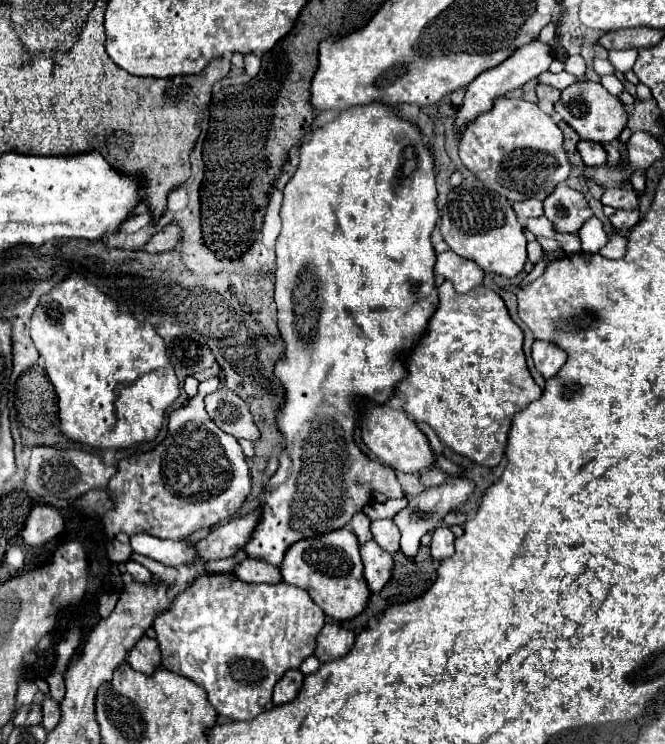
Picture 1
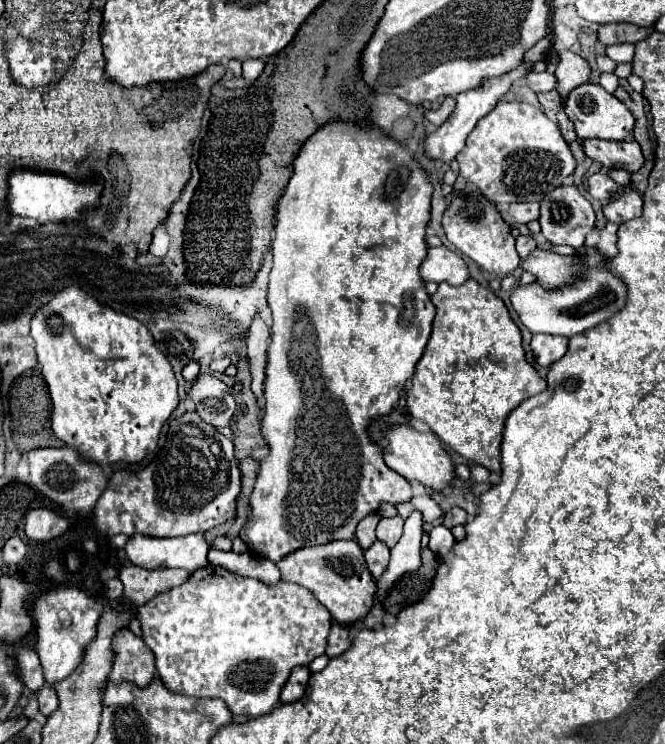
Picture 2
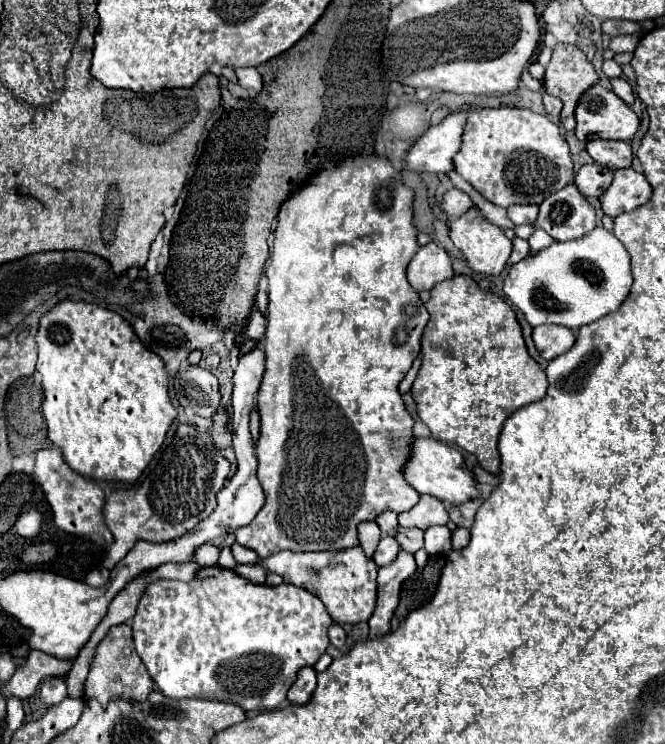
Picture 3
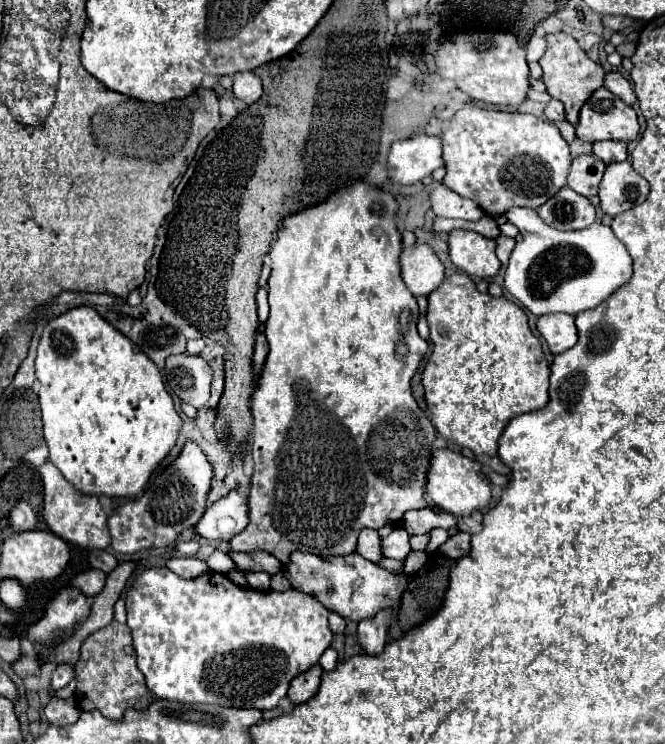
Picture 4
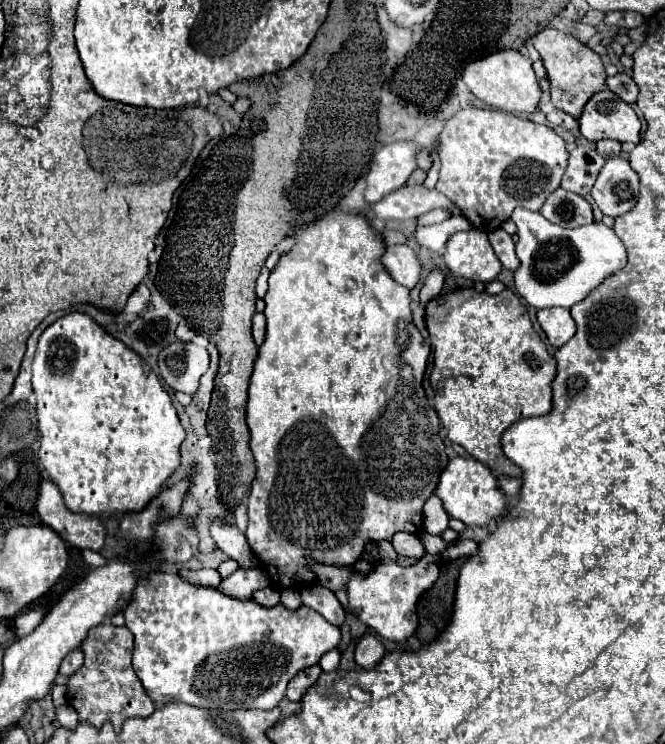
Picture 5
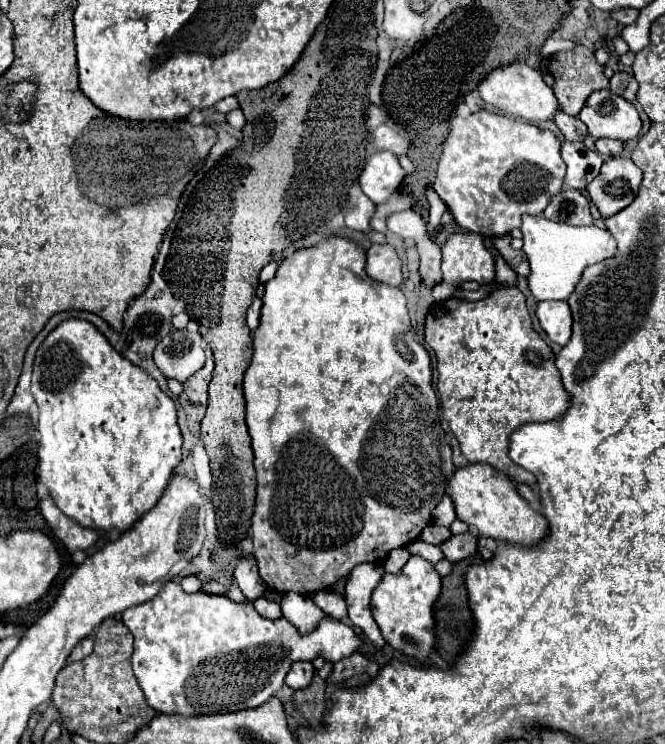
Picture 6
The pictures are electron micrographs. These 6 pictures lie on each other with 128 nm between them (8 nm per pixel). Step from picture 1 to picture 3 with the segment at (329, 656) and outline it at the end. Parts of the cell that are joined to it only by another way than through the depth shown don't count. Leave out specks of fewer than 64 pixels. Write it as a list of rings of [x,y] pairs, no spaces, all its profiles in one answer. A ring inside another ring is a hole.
[[[332,624],[332,626],[330,626],[328,638],[330,638],[330,644],[336,646],[336,648],[340,648],[340,650],[342,650],[344,644],[346,644],[346,632],[344,632],[344,628],[342,628],[340,624]]]

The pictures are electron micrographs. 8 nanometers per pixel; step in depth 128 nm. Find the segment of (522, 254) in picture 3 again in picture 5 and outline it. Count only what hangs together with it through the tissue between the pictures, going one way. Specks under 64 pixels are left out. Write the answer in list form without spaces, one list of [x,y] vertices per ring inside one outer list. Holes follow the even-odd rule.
[[[498,228],[498,230],[488,232],[488,238],[490,238],[490,244],[492,244],[498,260],[502,262],[502,266],[508,268],[508,270],[516,270],[518,268],[518,260],[516,260],[516,254],[514,254],[512,236],[506,234],[502,228]]]

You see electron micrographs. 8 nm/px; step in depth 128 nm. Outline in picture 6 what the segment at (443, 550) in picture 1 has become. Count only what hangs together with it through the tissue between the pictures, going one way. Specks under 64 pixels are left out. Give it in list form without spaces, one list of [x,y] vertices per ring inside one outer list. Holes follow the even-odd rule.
[[[444,496],[438,506],[432,510],[432,522],[440,524],[440,526],[450,526],[456,520],[456,512],[452,508],[452,500],[448,496]]]

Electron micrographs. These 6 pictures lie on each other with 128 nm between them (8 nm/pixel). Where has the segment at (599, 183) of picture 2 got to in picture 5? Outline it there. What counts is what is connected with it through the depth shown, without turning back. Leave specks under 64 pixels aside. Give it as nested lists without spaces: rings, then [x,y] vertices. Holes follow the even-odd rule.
[[[576,146],[570,152],[568,168],[562,178],[562,188],[572,190],[574,194],[580,194],[580,196],[588,196],[598,172],[602,170],[604,164],[606,164],[606,160],[594,148]]]

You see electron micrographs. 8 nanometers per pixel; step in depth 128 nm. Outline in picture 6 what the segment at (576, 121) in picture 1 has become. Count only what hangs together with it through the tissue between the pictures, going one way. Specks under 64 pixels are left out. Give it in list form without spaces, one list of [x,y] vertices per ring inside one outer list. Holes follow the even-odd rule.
[[[598,90],[598,92],[594,92],[586,100],[586,104],[580,110],[580,116],[578,118],[588,126],[588,134],[592,138],[596,138],[596,140],[598,138],[616,138],[620,142],[628,142],[628,140],[632,140],[632,138],[638,136],[640,126],[642,126],[640,116],[636,112],[634,104],[628,102],[628,100],[624,100],[624,98],[620,98],[620,96],[616,96],[610,90]]]

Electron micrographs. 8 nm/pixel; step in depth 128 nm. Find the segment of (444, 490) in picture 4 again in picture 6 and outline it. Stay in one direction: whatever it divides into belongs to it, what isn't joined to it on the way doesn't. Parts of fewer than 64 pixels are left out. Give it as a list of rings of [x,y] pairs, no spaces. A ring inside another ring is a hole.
[[[468,464],[456,468],[448,482],[448,496],[454,502],[458,520],[476,528],[482,536],[522,546],[536,544],[546,536],[548,522],[544,520],[544,516],[532,510],[528,502],[516,492],[514,482],[490,464]]]

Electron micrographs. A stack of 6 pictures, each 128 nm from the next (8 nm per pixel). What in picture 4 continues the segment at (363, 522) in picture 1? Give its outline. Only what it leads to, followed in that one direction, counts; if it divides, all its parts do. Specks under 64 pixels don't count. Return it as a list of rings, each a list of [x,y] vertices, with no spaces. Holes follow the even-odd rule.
[[[362,528],[360,538],[358,538],[358,548],[356,552],[364,558],[368,558],[370,562],[380,562],[382,558],[382,550],[380,550],[380,536],[376,530],[372,528]]]

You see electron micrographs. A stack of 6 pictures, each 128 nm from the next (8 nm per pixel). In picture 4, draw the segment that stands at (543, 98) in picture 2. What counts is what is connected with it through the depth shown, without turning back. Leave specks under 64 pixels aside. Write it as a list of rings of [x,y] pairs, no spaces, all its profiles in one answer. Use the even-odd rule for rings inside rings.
[[[550,100],[548,106],[544,108],[544,114],[550,122],[558,122],[558,120],[564,120],[564,104],[558,102],[558,100]]]

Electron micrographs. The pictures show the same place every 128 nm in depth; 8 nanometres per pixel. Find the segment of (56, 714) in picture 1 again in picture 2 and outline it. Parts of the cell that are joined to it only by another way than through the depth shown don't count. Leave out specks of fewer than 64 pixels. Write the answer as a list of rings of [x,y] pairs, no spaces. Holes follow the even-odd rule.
[[[44,686],[38,690],[38,702],[40,702],[40,712],[48,718],[56,708],[58,708],[58,696],[56,690],[50,686]]]

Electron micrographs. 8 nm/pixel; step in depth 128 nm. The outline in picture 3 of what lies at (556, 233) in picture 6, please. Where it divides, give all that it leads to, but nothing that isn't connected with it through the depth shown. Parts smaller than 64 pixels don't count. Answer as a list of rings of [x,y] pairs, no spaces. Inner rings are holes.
[[[508,206],[508,218],[514,222],[514,224],[534,224],[536,222],[536,216],[538,216],[538,206]],[[598,226],[590,232],[590,236],[584,236],[574,242],[570,240],[568,248],[560,248],[556,252],[538,252],[534,258],[526,256],[524,262],[514,264],[504,280],[504,294],[524,314],[526,322],[532,328],[542,324],[562,324],[576,332],[582,326],[592,324],[602,316],[616,312],[622,306],[622,302],[628,298],[630,286],[632,286],[630,256],[626,248],[620,244],[620,240],[616,240],[612,232],[608,232],[604,226]]]

